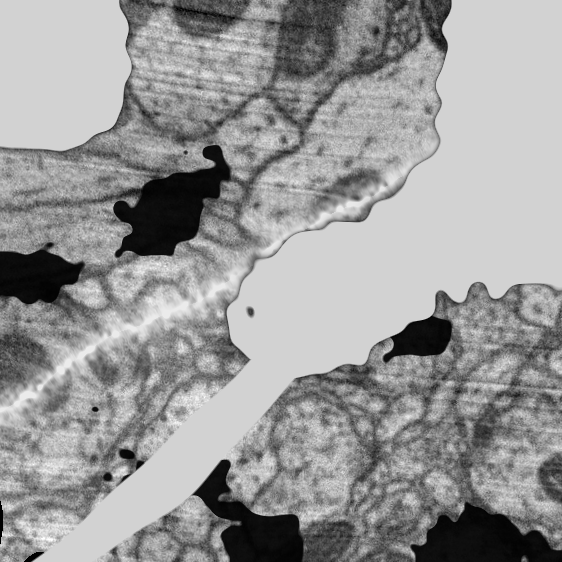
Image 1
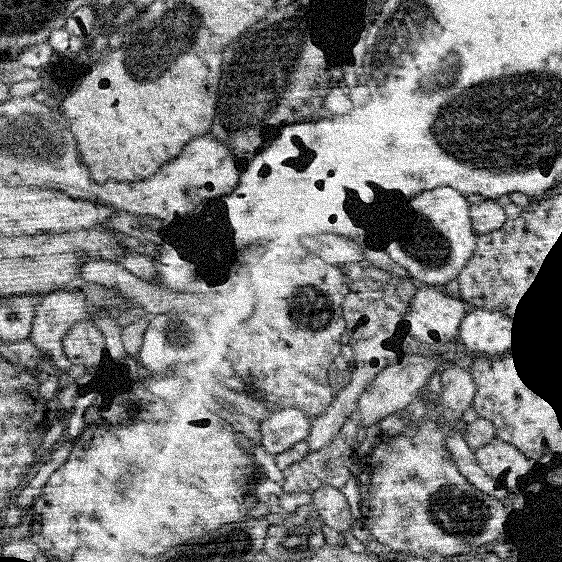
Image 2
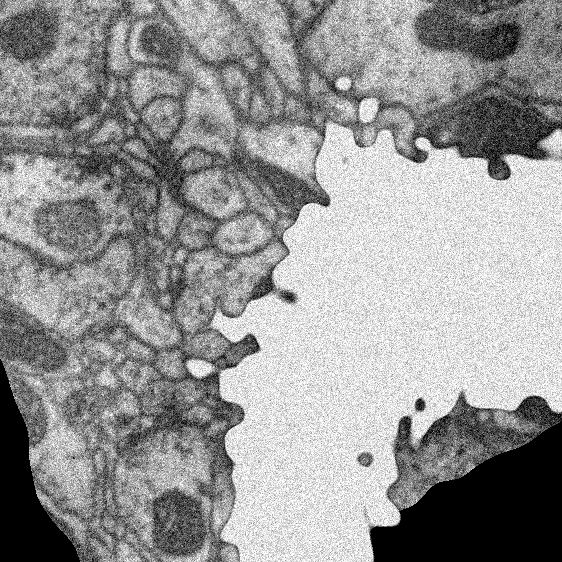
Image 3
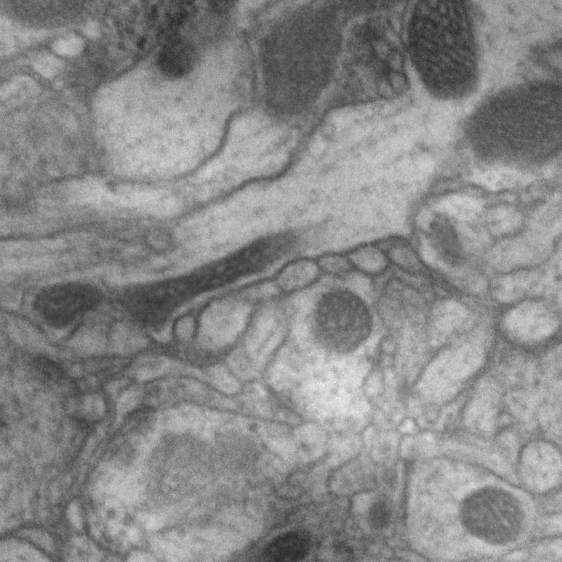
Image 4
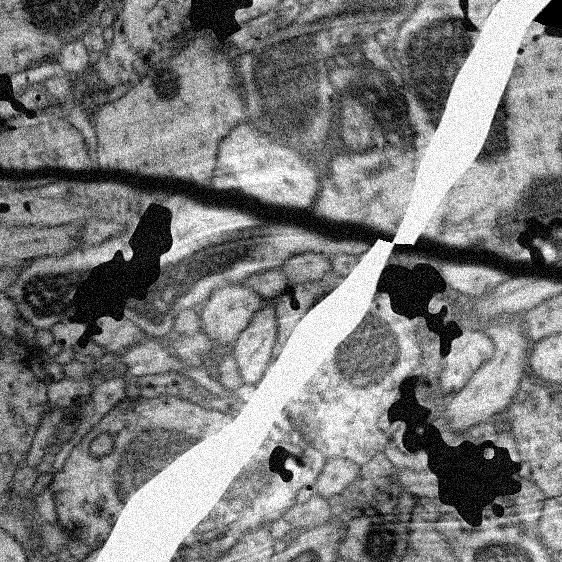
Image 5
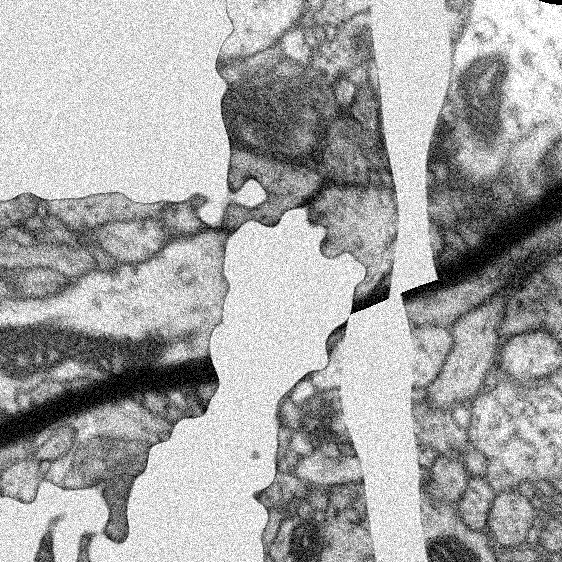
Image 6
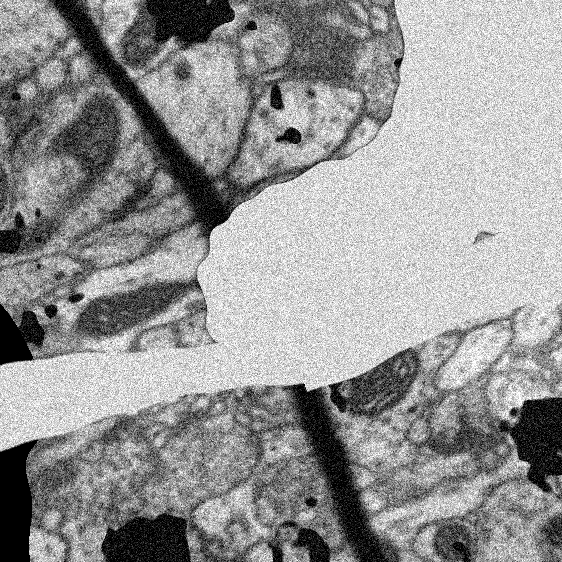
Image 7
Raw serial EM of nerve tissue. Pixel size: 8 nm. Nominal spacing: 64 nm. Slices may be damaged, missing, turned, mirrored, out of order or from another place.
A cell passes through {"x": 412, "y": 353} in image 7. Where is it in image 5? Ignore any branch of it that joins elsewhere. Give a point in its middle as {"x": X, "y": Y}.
{"x": 362, "y": 360}

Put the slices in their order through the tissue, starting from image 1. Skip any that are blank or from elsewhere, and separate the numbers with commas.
1, 2, 3, 4, 5, 6, 7

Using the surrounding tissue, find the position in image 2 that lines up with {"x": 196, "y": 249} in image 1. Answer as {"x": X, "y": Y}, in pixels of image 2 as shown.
{"x": 128, "y": 291}

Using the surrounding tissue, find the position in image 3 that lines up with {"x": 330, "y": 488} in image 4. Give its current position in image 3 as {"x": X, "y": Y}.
{"x": 122, "y": 363}

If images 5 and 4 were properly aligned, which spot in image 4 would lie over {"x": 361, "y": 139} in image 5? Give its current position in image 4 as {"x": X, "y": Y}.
{"x": 359, "y": 99}

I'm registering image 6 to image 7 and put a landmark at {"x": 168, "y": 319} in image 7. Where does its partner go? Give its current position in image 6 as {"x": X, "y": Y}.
{"x": 53, "y": 377}

